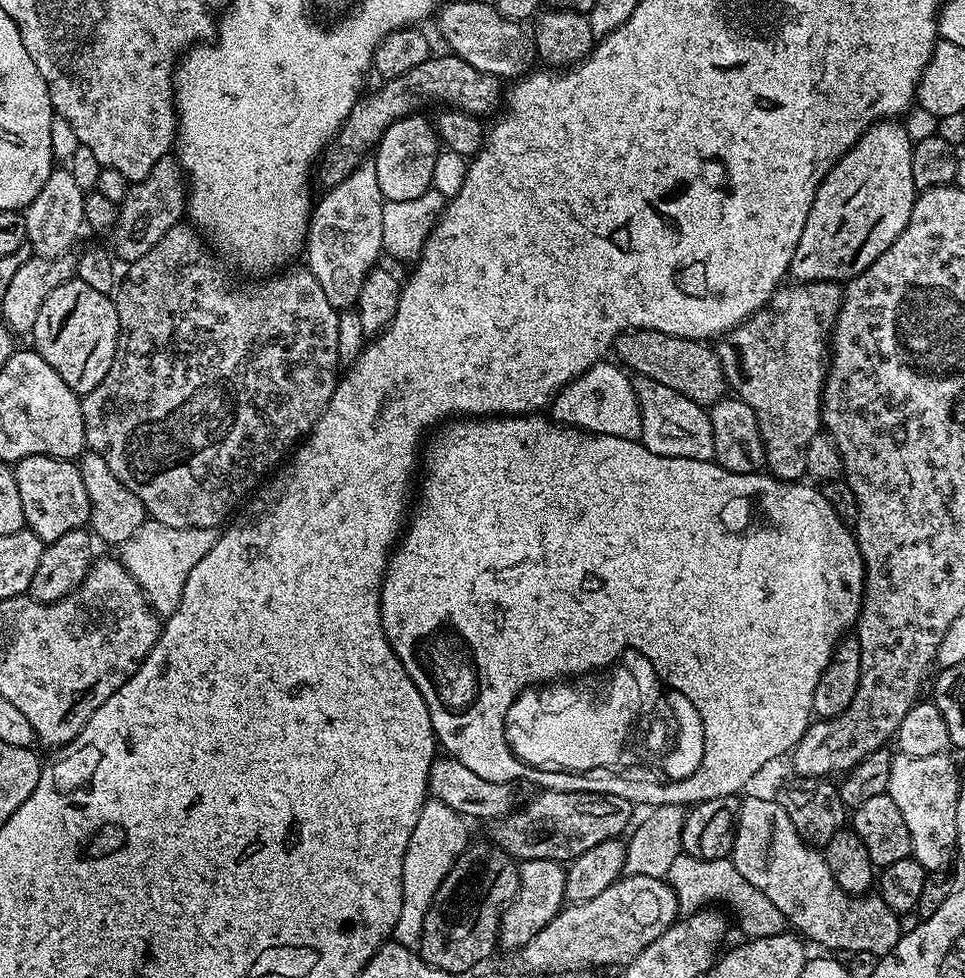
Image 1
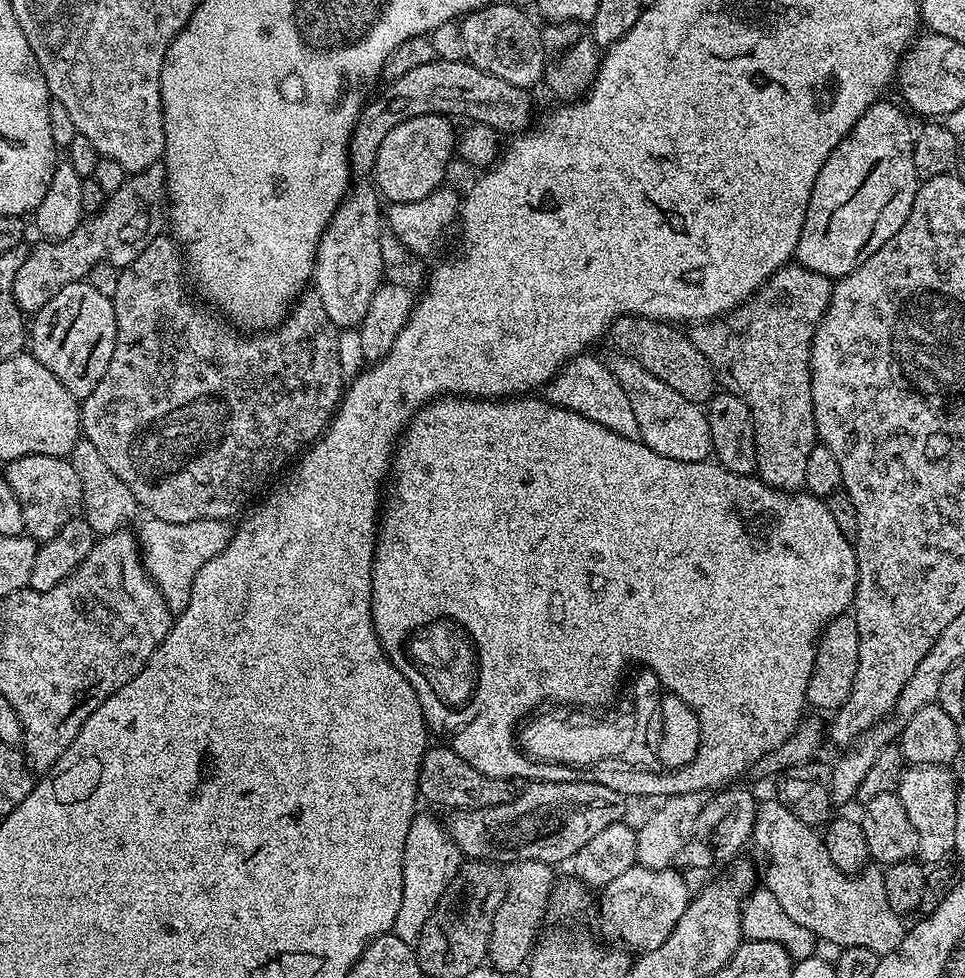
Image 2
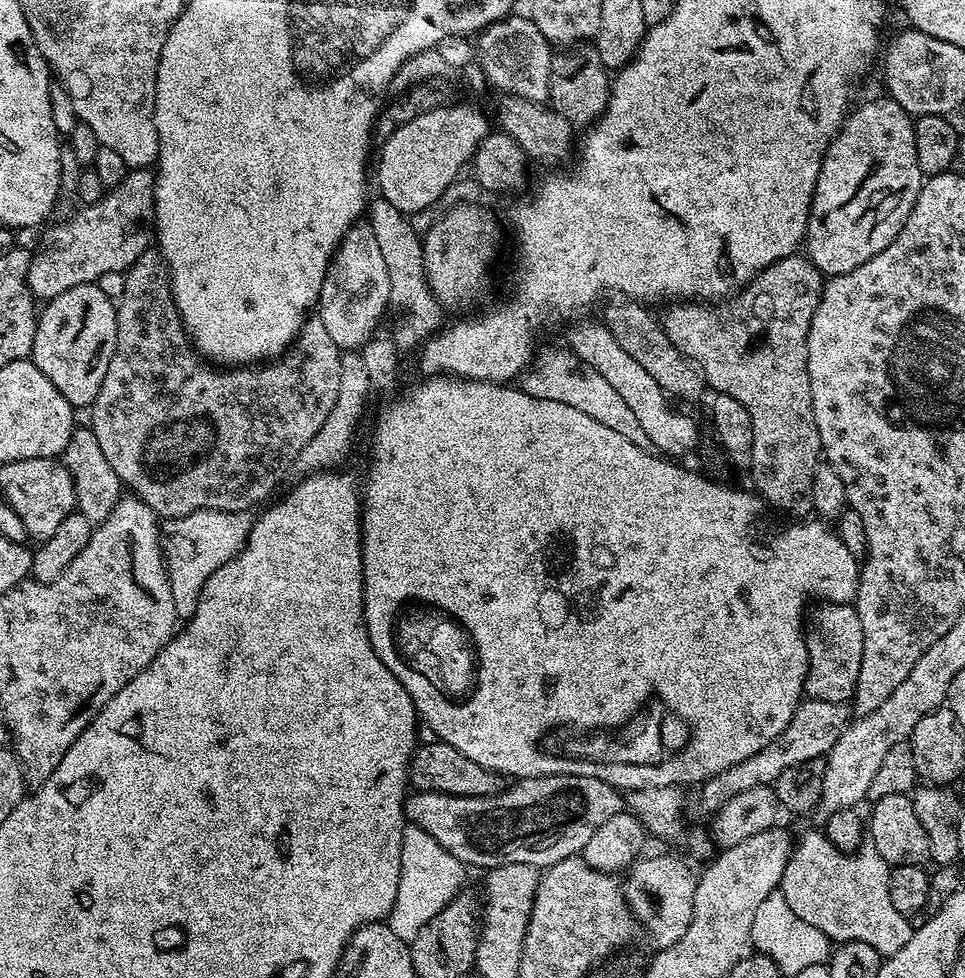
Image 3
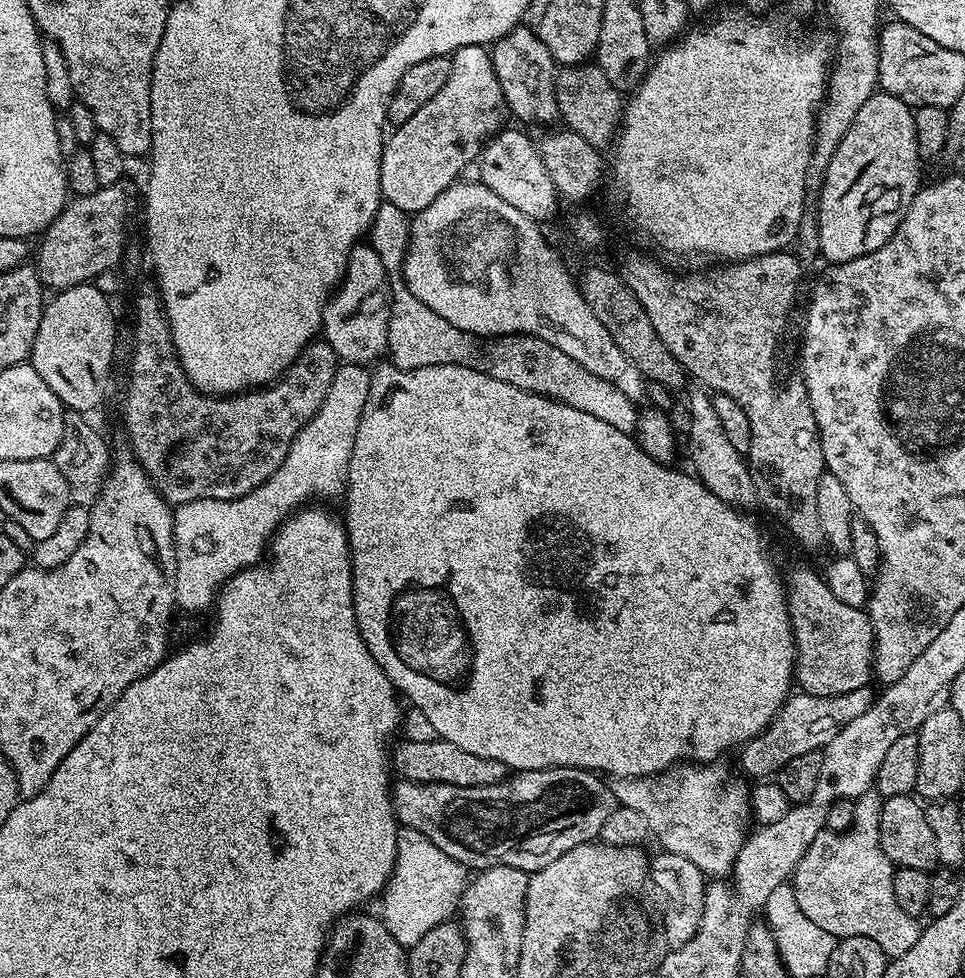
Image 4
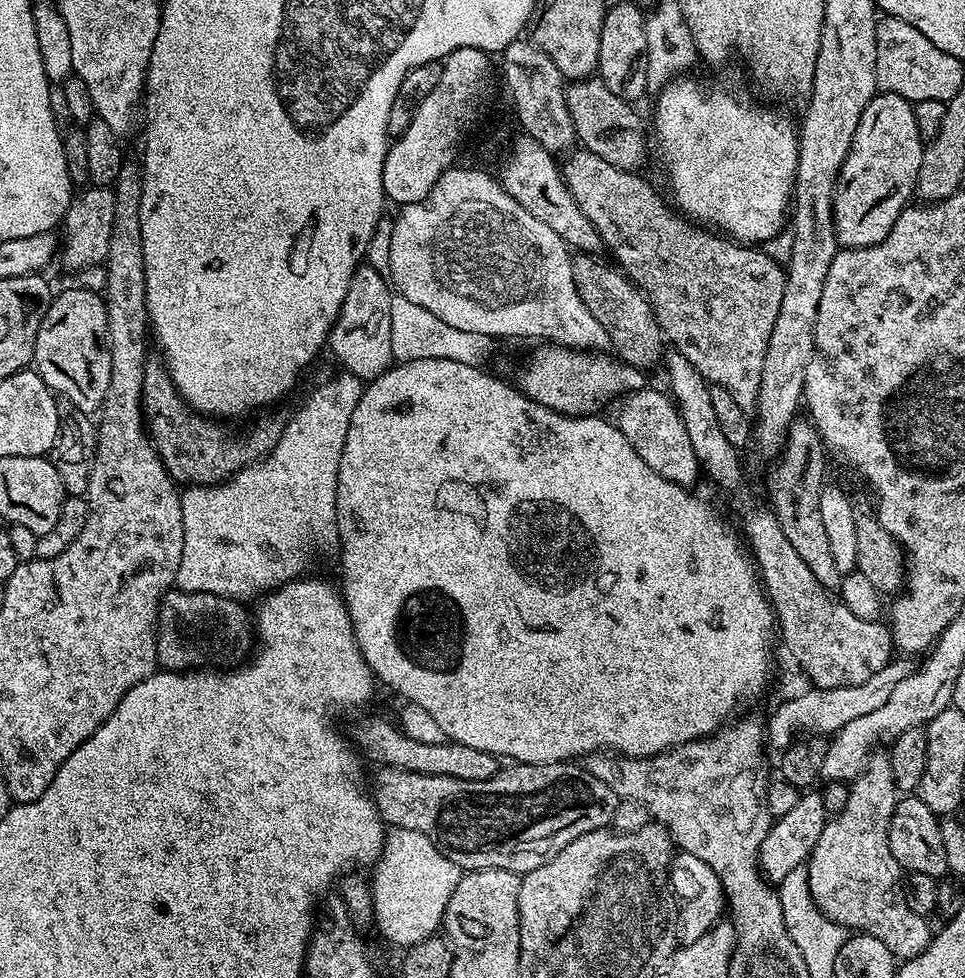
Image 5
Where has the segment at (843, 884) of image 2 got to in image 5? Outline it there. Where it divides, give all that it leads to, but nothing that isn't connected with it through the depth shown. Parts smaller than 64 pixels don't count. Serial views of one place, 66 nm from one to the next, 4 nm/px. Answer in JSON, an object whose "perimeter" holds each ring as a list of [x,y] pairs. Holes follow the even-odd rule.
{"perimeter":[[[872,755],[863,774],[848,784],[846,810],[839,818],[829,819],[825,823],[812,855],[806,861],[806,871],[812,901],[826,918],[830,918],[835,924],[841,924],[846,930],[878,938],[878,942],[886,945],[886,950],[895,954],[897,961],[903,962],[918,958],[918,954],[926,950],[934,932],[933,929],[928,929],[929,921],[925,917],[914,914],[910,906],[906,906],[902,869],[898,866],[898,858],[894,858],[894,854],[890,852],[888,841],[890,818],[898,799],[896,776],[892,772],[891,759],[887,755],[880,755]]]}

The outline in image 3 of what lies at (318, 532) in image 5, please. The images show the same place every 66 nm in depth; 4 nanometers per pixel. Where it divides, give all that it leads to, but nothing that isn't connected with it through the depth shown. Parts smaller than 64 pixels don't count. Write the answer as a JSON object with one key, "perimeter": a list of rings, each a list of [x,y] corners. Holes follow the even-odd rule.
{"perimeter":[[[348,350],[343,353],[344,361],[342,362],[342,382],[338,386],[338,402],[334,402],[334,410],[330,410],[330,416],[326,418],[326,422],[322,422],[322,430],[318,430],[318,434],[314,434],[314,438],[310,438],[310,442],[306,442],[306,446],[300,452],[298,461],[299,467],[308,469],[304,470],[332,470],[340,464],[352,452],[352,439],[356,436],[356,427],[360,424],[360,415],[364,412],[364,402],[368,398],[368,391],[372,388],[372,376],[368,373],[368,364],[360,357],[361,353],[356,350]],[[198,510],[182,518],[163,521],[164,567],[168,569],[168,576],[172,580],[174,610],[181,621],[186,622],[194,614],[206,578],[210,578],[218,566],[230,562],[230,558],[242,551],[252,529],[252,522],[253,517],[248,512],[226,510]]]}

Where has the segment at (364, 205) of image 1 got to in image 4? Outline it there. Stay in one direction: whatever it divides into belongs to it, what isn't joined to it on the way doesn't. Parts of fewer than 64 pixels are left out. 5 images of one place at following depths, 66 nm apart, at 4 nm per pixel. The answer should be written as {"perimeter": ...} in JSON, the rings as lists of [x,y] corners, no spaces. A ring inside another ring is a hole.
{"perimeter":[[[361,242],[349,254],[344,278],[324,308],[323,339],[343,363],[372,366],[379,356],[387,353],[391,309],[392,294],[386,266],[382,266],[382,258],[374,254],[371,243]]]}

